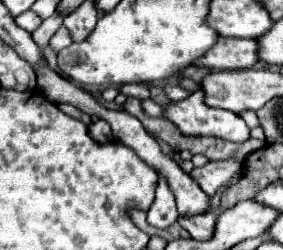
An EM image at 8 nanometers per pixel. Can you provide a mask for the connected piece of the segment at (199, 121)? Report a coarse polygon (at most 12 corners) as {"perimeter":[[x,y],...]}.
{"perimeter":[[202,91],[164,105],[186,137],[250,139],[244,119],[204,105]]}

